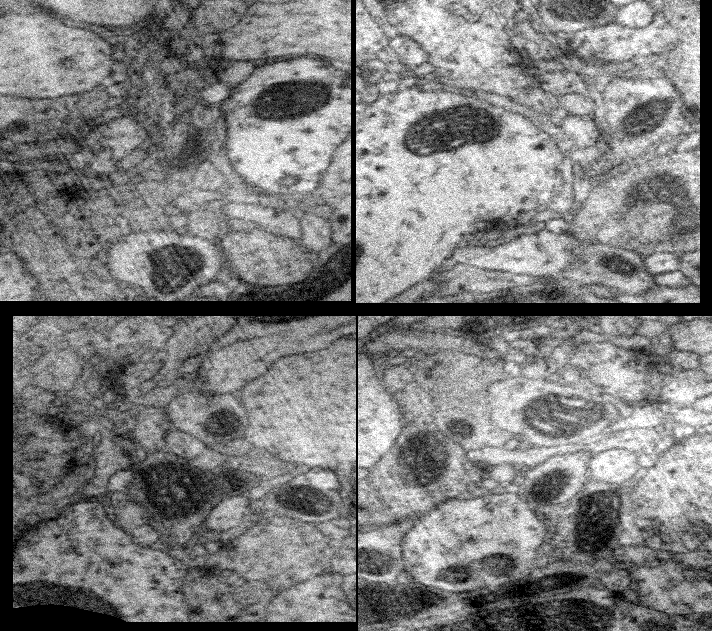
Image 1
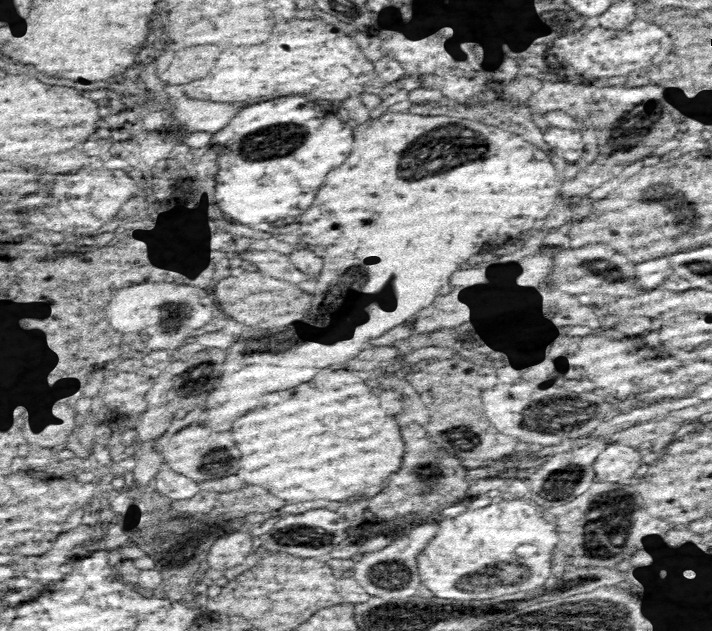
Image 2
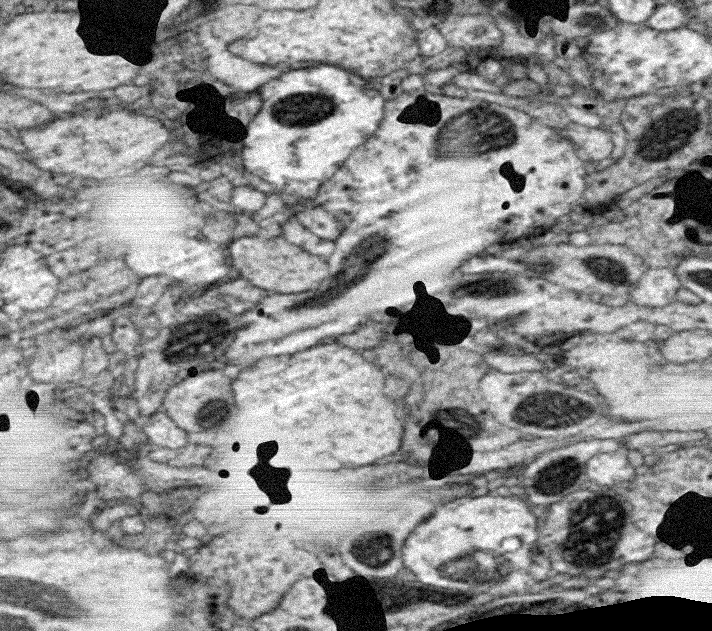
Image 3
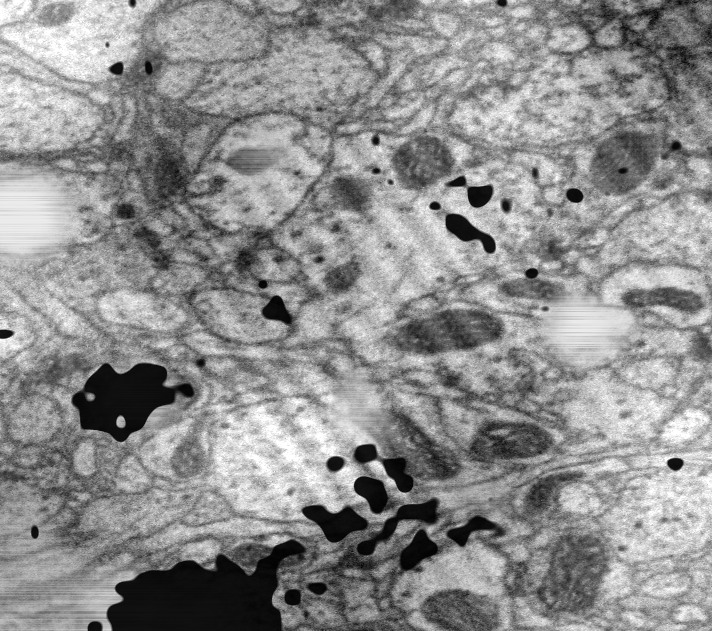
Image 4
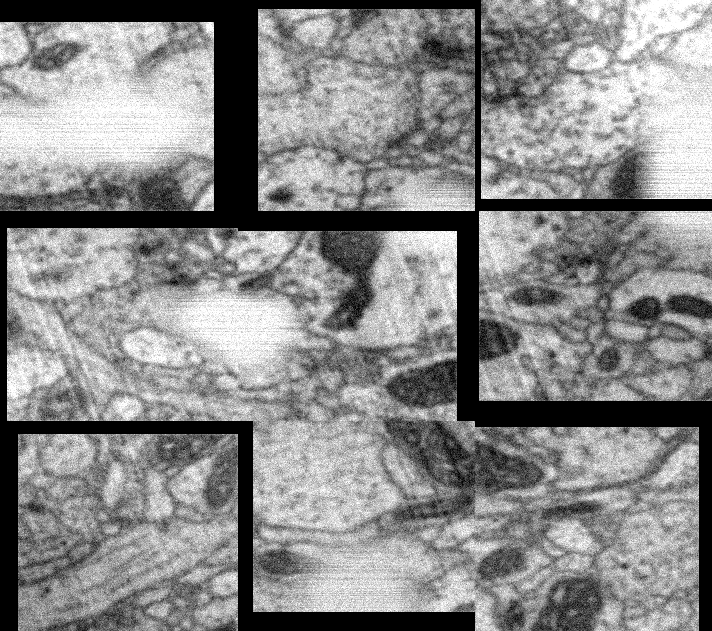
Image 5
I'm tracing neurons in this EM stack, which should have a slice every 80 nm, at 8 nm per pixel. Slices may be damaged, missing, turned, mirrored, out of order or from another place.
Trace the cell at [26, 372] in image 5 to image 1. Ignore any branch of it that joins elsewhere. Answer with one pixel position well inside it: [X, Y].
[5, 287]

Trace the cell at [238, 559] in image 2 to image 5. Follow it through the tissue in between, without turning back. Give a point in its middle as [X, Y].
[229, 583]

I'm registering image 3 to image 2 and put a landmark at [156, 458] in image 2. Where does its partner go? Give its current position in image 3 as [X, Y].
[152, 409]

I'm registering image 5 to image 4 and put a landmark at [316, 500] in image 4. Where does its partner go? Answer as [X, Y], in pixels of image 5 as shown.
[341, 507]

